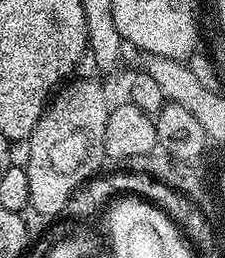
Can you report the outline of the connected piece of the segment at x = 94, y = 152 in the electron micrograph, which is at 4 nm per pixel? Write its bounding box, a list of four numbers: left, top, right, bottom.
[25,79,113,215]

